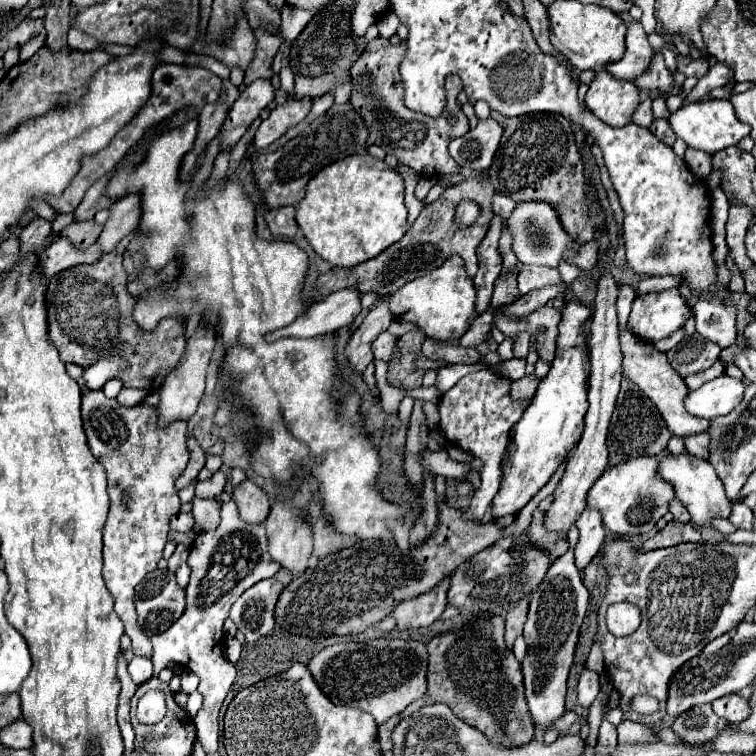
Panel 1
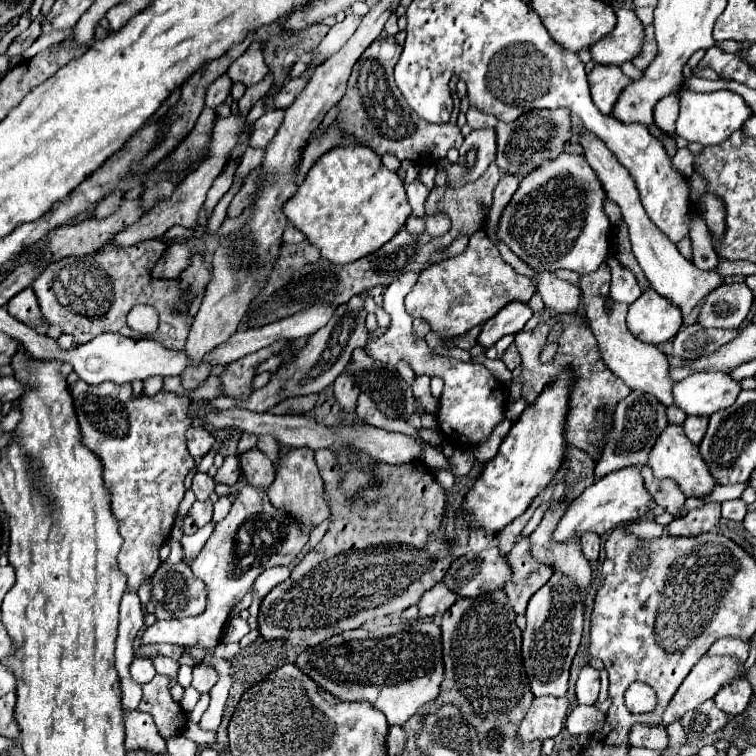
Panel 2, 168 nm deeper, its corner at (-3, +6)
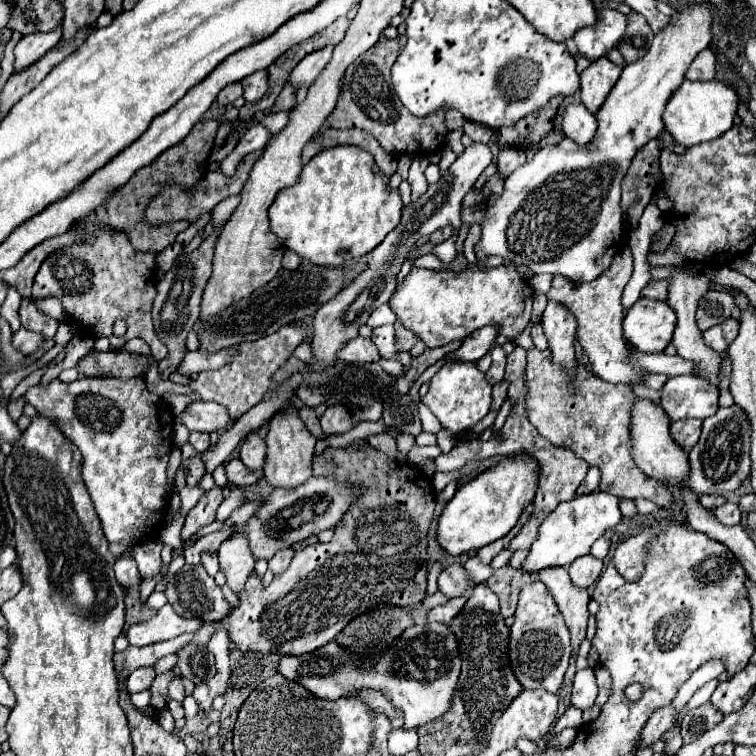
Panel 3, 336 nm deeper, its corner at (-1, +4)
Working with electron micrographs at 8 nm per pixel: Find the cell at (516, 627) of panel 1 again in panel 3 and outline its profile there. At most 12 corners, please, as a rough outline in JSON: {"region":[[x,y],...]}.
{"region":[[510,565],[496,569],[486,585],[500,599],[500,615],[514,615],[520,587],[530,575]]}

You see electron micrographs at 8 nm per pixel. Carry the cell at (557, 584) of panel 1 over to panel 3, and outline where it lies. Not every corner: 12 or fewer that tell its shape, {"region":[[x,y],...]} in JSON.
{"region":[[542,581],[520,589],[508,659],[524,689],[556,693],[570,635]]}

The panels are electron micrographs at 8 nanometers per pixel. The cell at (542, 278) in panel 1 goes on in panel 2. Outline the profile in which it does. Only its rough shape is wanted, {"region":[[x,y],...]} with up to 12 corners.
{"region":[[534,271],[544,305],[576,311],[580,289],[552,271]]}

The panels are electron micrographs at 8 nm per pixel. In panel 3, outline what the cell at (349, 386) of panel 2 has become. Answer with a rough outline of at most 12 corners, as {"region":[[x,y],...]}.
{"region":[[332,405],[320,419],[326,437],[352,429],[344,405]]}

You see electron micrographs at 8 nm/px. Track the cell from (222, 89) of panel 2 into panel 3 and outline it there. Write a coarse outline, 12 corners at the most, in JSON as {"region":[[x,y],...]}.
{"region":[[242,83],[226,85],[216,101],[230,105],[242,97]]}

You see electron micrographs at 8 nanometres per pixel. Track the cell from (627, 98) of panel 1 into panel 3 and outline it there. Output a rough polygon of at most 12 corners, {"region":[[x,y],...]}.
{"region":[[600,57],[580,75],[580,97],[596,113],[622,73]]}

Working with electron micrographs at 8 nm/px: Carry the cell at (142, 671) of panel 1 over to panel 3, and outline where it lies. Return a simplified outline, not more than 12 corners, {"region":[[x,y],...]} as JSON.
{"region":[[140,667],[128,677],[128,693],[150,689],[154,667]]}

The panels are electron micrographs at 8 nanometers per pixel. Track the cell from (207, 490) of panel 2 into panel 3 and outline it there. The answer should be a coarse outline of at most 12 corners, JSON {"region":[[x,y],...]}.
{"region":[[190,457],[182,463],[186,483],[192,487],[204,475],[200,457]]}

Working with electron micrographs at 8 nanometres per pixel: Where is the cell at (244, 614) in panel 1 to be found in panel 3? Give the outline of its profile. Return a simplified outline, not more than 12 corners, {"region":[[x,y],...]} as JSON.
{"region":[[284,549],[268,561],[274,575],[286,571],[294,549]]}

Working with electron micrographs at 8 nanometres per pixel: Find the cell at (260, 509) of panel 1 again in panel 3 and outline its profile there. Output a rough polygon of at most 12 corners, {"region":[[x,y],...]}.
{"region":[[258,431],[246,435],[240,459],[248,469],[262,469],[266,443]]}

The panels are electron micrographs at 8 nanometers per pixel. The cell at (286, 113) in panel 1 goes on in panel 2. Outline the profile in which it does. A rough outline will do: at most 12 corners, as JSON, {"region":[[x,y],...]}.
{"region":[[268,109],[250,135],[266,147],[282,125],[284,109]]}

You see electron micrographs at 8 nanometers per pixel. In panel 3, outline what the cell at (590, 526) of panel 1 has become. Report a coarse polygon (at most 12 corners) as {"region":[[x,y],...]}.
{"region":[[594,555],[574,559],[568,573],[572,585],[590,589],[604,563]]}

